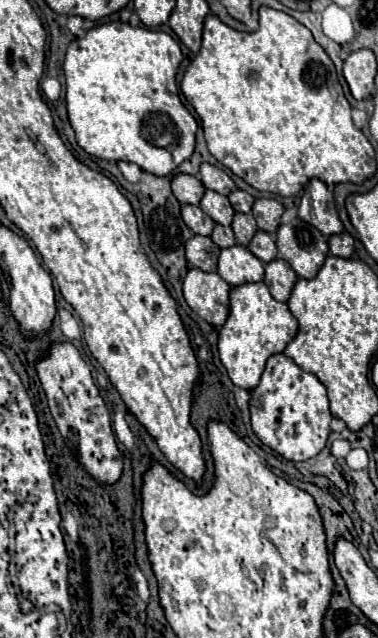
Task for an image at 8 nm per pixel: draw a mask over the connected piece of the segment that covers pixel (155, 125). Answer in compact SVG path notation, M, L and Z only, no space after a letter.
M107 22L107 24L101 24L99 28L93 28L89 30L83 38L75 38L69 48L67 48L67 56L65 56L65 62L63 62L63 72L65 72L65 80L67 80L67 96L65 96L65 102L67 102L67 112L69 112L69 122L75 130L75 138L77 138L77 144L91 156L97 156L101 160L109 160L109 162L133 162L137 164L141 170L149 172L149 174L155 174L155 176L169 176L181 162L185 162L193 150L195 150L195 134L197 134L197 120L191 116L191 112L183 106L181 98L179 98L179 90L177 90L177 70L179 70L179 64L183 60L183 54L181 54L181 48L179 44L165 32L157 32L157 30L149 30L149 28L133 28L129 24L123 24L123 22Z

